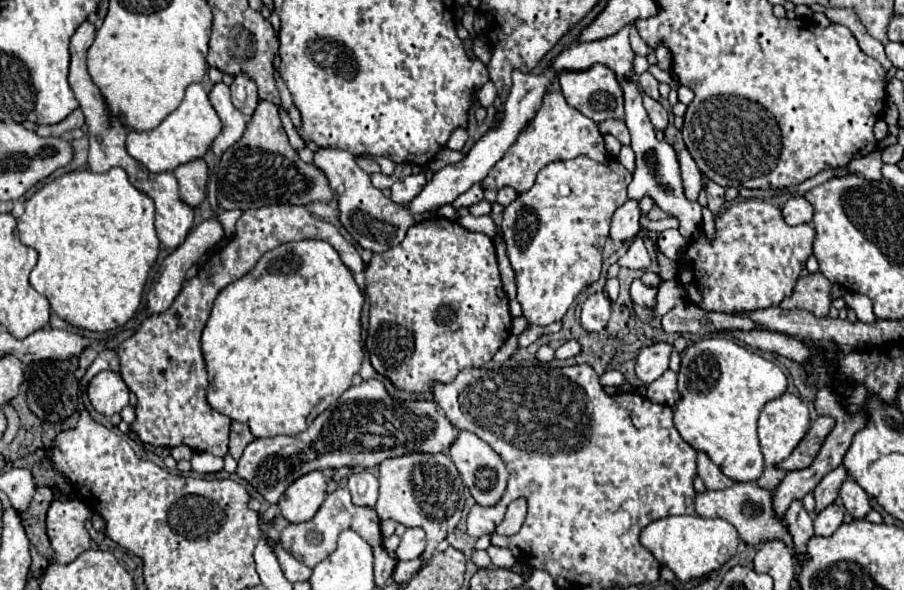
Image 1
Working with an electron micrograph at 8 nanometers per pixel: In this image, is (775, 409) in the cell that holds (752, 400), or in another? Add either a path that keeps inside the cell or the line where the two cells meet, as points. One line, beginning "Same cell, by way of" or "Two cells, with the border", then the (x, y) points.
Two cells, with the border (765, 466), (757, 433), (759, 415), (762, 408), (770, 400), (779, 398), (789, 389)

